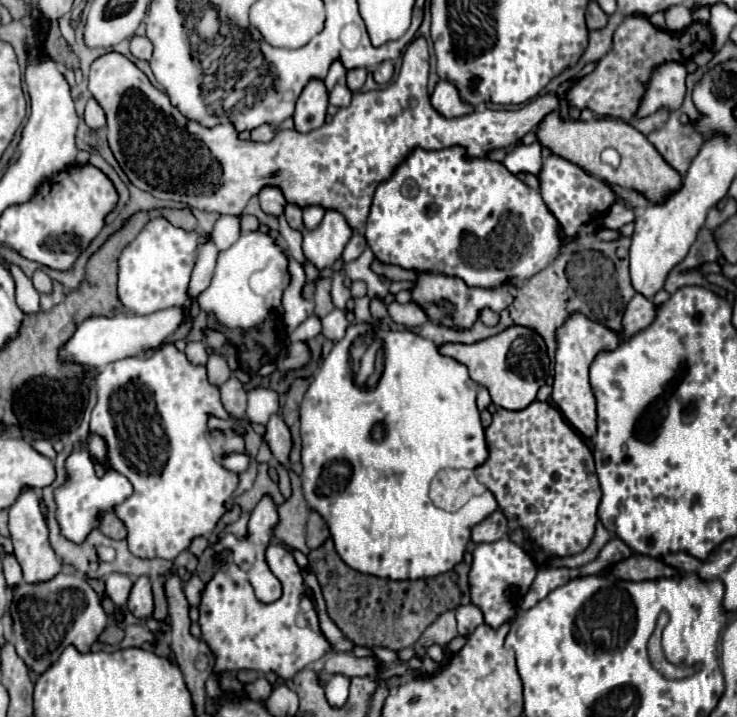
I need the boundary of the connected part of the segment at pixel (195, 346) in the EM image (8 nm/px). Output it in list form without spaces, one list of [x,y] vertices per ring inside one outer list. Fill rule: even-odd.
[[[191,341],[191,343],[187,343],[185,355],[187,355],[187,359],[189,359],[193,365],[205,365],[207,359],[209,359],[203,341]]]

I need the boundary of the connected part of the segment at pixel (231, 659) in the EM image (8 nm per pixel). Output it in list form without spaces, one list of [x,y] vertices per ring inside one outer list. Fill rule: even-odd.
[[[269,543],[265,559],[273,575],[281,581],[283,593],[273,603],[261,603],[235,563],[219,563],[213,577],[203,589],[199,605],[199,625],[203,639],[215,655],[215,671],[241,671],[253,669],[259,673],[277,673],[281,679],[291,679],[297,671],[309,663],[321,659],[331,647],[325,641],[321,629],[299,629],[297,615],[301,611],[301,599],[305,597],[305,581],[291,551],[279,543]]]

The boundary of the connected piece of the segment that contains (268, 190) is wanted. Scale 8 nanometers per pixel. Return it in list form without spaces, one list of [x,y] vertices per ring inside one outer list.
[[[265,187],[265,191],[259,193],[259,201],[261,201],[261,209],[267,215],[275,215],[279,217],[285,209],[285,197],[281,195],[281,191],[277,191],[277,187]]]

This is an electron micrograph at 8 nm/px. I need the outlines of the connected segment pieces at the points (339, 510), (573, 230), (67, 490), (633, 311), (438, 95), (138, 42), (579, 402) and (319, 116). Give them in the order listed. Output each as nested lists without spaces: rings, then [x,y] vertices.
[[[351,323],[347,327],[345,337],[335,343],[331,353],[321,363],[321,367],[319,367],[313,383],[309,385],[309,389],[305,393],[305,399],[301,403],[301,439],[303,439],[303,475],[301,475],[301,481],[303,481],[303,495],[305,495],[307,503],[309,503],[309,507],[313,507],[317,513],[321,513],[321,517],[327,521],[329,531],[331,531],[331,539],[335,543],[335,549],[337,549],[341,559],[351,569],[367,573],[367,575],[385,577],[385,579],[423,579],[423,577],[433,577],[433,575],[439,575],[439,573],[445,573],[445,571],[453,569],[457,563],[463,561],[465,547],[467,547],[467,543],[471,539],[471,529],[475,525],[479,525],[485,517],[489,517],[493,511],[497,511],[497,501],[495,501],[495,497],[489,491],[479,495],[479,497],[473,497],[471,505],[461,507],[457,513],[447,513],[447,511],[441,511],[441,509],[433,507],[429,503],[429,495],[427,495],[429,493],[429,483],[431,483],[433,475],[439,469],[445,469],[445,467],[475,469],[477,465],[481,465],[487,459],[485,433],[483,433],[483,425],[479,421],[479,411],[477,411],[477,405],[475,405],[475,395],[477,395],[479,385],[473,383],[473,379],[469,377],[469,371],[467,371],[467,367],[463,363],[441,355],[437,345],[431,339],[415,335],[411,331],[385,331],[385,339],[383,339],[385,363],[383,363],[381,377],[379,377],[375,387],[359,387],[355,383],[355,379],[353,379],[349,347],[351,347],[353,339],[359,337],[367,329],[369,329],[369,323]]]
[[[547,157],[543,161],[543,169],[539,173],[539,183],[541,183],[539,189],[541,189],[543,201],[547,203],[549,211],[557,217],[557,221],[563,225],[565,239],[575,237],[579,231],[579,225],[605,213],[617,199],[613,195],[613,191],[601,179],[585,173],[581,167],[569,163],[561,157]]]
[[[89,435],[89,439],[85,441],[85,449],[75,449],[73,455],[67,459],[69,483],[55,491],[57,521],[61,525],[61,533],[75,543],[81,543],[87,537],[87,533],[93,527],[97,527],[97,515],[101,511],[113,511],[113,507],[117,503],[121,503],[123,499],[127,499],[133,493],[129,479],[115,473],[115,471],[109,471],[109,473],[105,473],[105,477],[99,479],[95,475],[91,455],[97,459],[105,459],[105,443],[95,435]]]
[[[635,295],[627,309],[625,309],[625,315],[623,315],[623,341],[625,339],[631,339],[637,331],[643,331],[645,327],[649,327],[649,323],[655,319],[655,311],[657,307],[645,299],[643,295]]]
[[[439,81],[433,95],[431,95],[431,105],[443,115],[443,117],[461,117],[473,113],[473,105],[465,103],[459,97],[459,91],[453,83],[449,81]]]
[[[133,37],[131,39],[131,53],[137,57],[137,59],[143,59],[143,61],[149,61],[151,59],[151,53],[153,53],[153,45],[149,43],[147,37]]]
[[[571,315],[565,321],[565,327],[557,331],[557,359],[551,399],[555,401],[563,417],[571,423],[571,427],[575,427],[587,439],[591,439],[597,433],[597,407],[589,385],[589,367],[599,353],[613,351],[617,345],[619,335],[615,331],[601,327],[599,323],[593,323],[583,315]]]
[[[311,81],[297,99],[295,107],[295,129],[299,133],[313,131],[325,123],[327,113],[327,89],[323,81]]]

